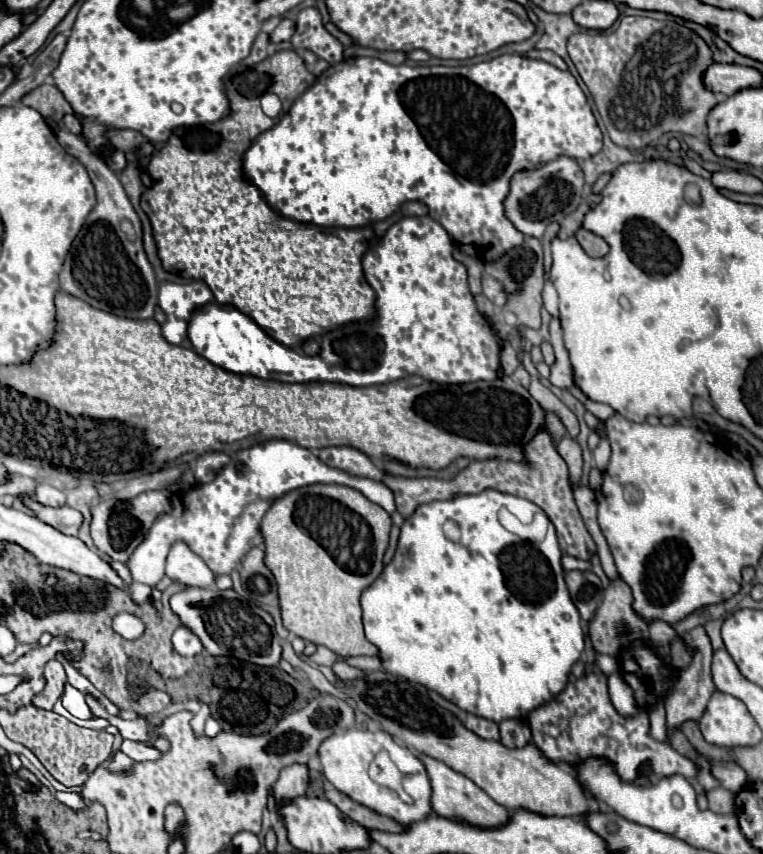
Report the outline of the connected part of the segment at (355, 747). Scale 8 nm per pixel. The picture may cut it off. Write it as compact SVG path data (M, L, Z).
M349 729L345 733L335 733L331 737L327 737L321 747L319 747L319 761L323 765L323 777L341 793L345 793L347 797L351 797L353 801L373 809L375 813L379 815L385 815L389 819L395 819L397 823L401 825L409 825L409 823L415 823L419 819L425 819L427 813L431 811L429 807L429 787L421 791L419 797L415 797L413 803L405 803L399 799L399 795L387 787L381 787L377 783L373 783L369 779L369 763L373 761L373 757L379 753L379 751L387 751L389 757L393 761L397 761L397 767L399 771L405 771L407 775L419 775L425 771L423 763L417 759L417 755L405 747L399 747L391 735L387 735L385 731L363 731L363 729Z

